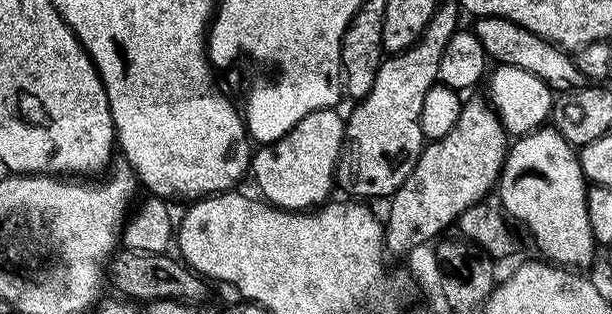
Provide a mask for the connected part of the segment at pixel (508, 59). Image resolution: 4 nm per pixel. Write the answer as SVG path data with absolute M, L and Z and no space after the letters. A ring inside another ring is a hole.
M480 17L473 23L472 32L476 39L480 39L480 47L484 47L491 62L520 67L520 71L532 71L532 75L544 79L544 83L558 93L582 88L584 78L580 75L580 67L576 67L573 56L567 50L503 17Z

